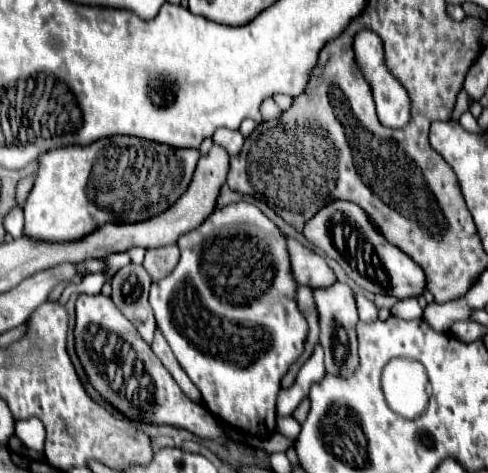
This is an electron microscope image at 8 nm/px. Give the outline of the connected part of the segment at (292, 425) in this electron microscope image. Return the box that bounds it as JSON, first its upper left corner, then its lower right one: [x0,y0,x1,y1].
[278,417,300,439]

